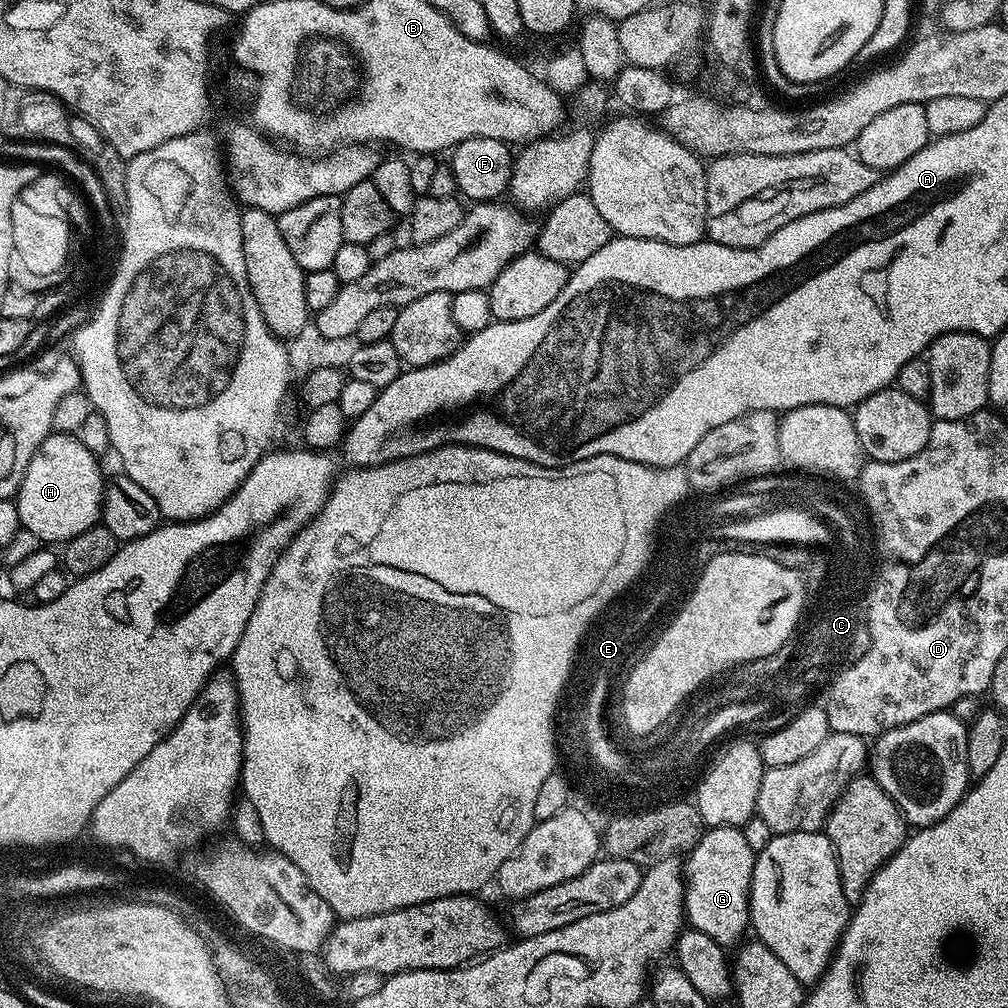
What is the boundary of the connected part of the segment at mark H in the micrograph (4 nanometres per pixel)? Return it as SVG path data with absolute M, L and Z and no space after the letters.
M49 434L30 458L30 466L14 499L20 527L36 534L41 542L73 540L82 530L93 528L102 516L105 477L100 477L101 461L72 434Z

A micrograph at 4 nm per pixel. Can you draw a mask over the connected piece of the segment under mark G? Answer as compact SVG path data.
M737 825L707 829L687 857L685 917L691 927L708 934L725 950L737 947L745 939L746 930L749 931L756 858L757 853Z

